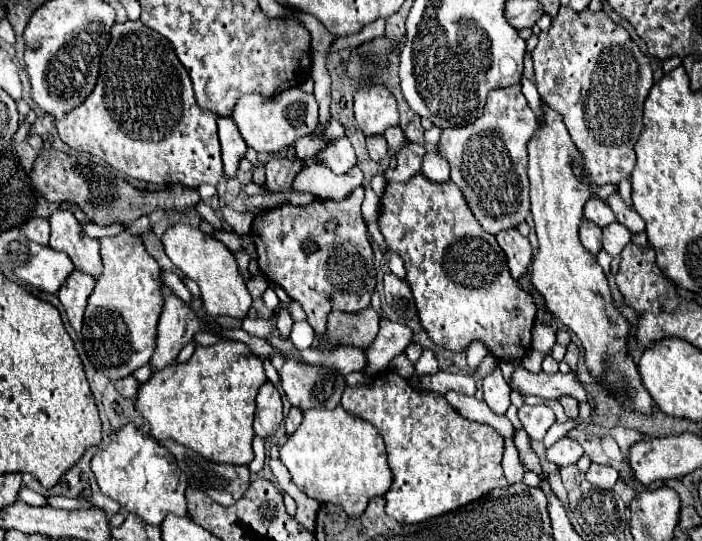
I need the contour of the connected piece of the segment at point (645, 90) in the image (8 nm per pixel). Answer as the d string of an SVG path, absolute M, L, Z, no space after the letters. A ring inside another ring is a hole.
M561 7L557 17L551 23L549 31L539 33L539 43L533 49L533 65L537 77L537 89L541 99L561 113L563 123L583 157L583 173L579 175L579 167L573 161L573 173L577 177L587 177L587 181L595 187L603 187L609 183L619 183L627 179L635 167L635 143L643 133L643 103L653 87L653 69L649 59L641 53L637 43L629 37L629 33L613 23L609 15L603 11L591 13L589 9L577 13L569 7Z

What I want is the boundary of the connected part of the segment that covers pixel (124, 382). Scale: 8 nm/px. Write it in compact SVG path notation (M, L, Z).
M125 377L125 379L119 379L119 381L115 383L115 389L117 389L123 397L135 399L135 397L137 397L137 389L139 389L139 383L137 383L133 377Z

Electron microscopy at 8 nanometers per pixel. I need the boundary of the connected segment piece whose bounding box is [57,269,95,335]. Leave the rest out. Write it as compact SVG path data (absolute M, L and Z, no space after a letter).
M73 271L67 281L61 285L59 289L59 301L65 307L67 319L71 323L71 327L75 329L77 335L81 335L81 327L83 327L83 313L87 307L87 297L91 295L91 289L95 287L95 279L81 273L81 271Z

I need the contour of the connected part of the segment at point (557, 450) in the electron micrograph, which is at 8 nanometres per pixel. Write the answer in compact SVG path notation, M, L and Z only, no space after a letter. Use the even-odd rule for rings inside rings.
M563 437L561 441L557 441L553 447L547 449L547 461L555 463L557 467L565 467L565 465L575 465L583 455L583 447L569 437Z

